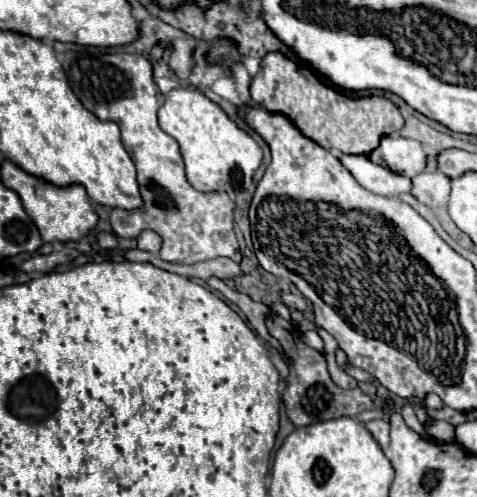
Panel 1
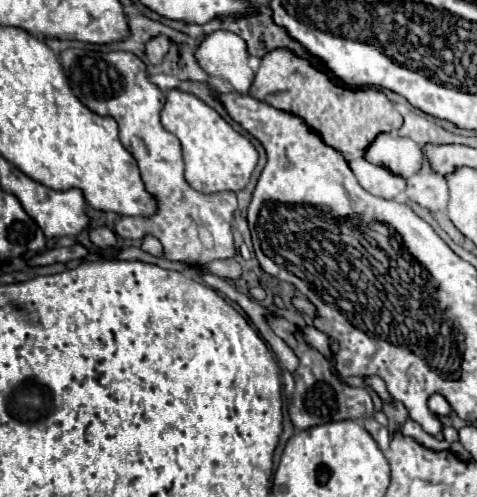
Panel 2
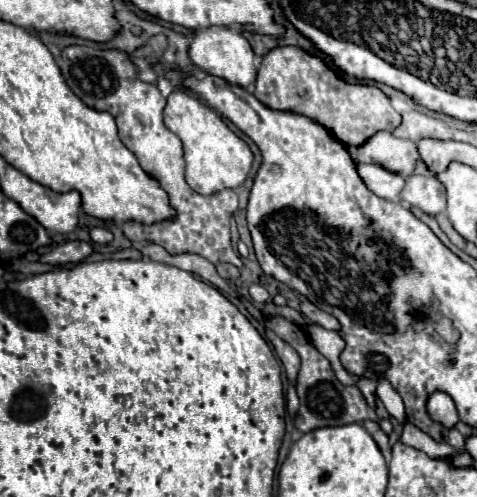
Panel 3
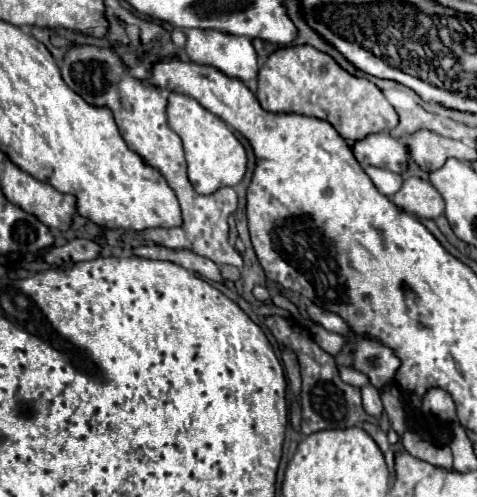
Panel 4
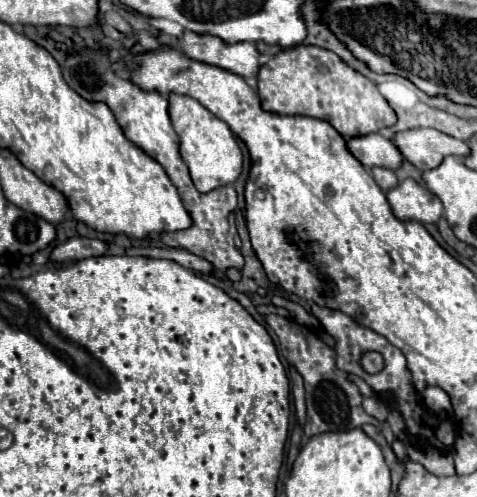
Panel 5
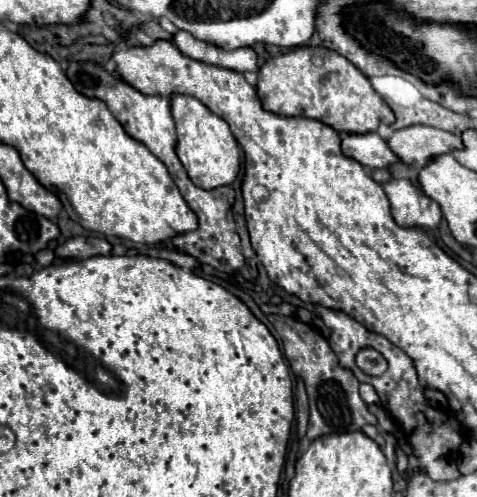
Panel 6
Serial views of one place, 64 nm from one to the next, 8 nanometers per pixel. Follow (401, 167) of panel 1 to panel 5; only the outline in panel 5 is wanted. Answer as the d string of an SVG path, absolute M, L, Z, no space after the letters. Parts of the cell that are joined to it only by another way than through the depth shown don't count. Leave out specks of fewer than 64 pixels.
M378 132L346 140L346 148L366 168L382 166L382 168L396 170L396 168L400 168L400 164L404 160L402 154L398 152L398 148L394 146L394 142L380 136Z

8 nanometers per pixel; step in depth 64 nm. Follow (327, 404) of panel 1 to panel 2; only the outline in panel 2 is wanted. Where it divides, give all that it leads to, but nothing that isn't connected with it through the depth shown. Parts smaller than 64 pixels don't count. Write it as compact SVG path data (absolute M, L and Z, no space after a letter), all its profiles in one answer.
M268 316L268 326L274 330L276 336L280 336L300 358L300 366L294 372L294 380L296 380L296 390L294 390L294 404L288 406L290 410L290 418L292 424L298 430L304 428L312 428L312 426L320 426L320 424L328 424L328 422L340 422L340 420L364 420L364 418L372 418L374 416L374 404L370 394L364 388L352 388L346 386L342 382L336 380L336 376L330 370L330 362L328 358L324 358L316 348L312 348L302 332L292 326L286 318L282 316Z

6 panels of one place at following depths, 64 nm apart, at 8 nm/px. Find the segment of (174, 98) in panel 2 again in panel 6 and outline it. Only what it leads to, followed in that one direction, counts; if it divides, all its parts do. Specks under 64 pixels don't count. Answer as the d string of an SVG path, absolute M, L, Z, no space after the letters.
M172 94L170 104L178 132L176 154L184 164L190 180L206 190L232 184L240 172L240 148L230 132L230 126L194 96Z

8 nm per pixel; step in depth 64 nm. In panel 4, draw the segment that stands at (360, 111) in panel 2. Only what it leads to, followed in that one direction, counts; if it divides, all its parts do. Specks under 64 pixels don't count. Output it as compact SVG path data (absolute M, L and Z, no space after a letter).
M286 46L272 52L260 68L256 96L260 106L268 112L294 112L326 120L348 142L362 140L374 132L392 130L392 126L398 124L396 110L392 110L376 84L346 72L330 54L312 46Z

